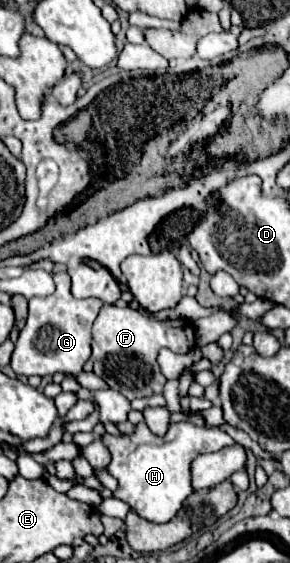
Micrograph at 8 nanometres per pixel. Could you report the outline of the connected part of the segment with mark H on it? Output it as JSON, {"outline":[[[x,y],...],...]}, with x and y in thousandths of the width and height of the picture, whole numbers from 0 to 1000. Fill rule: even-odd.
{"outline":[[[603,750],[583,757],[583,767],[562,778],[534,778],[500,753],[472,753],[459,771],[383,774],[362,769],[348,782],[376,803],[383,821],[369,838],[403,849],[410,867],[397,870],[397,885],[438,892],[459,909],[514,927],[583,927],[631,888],[666,874],[659,870],[659,842],[652,824],[693,803],[755,803],[783,792],[803,792],[810,782],[755,764],[755,760],[700,760],[659,750]]]}

